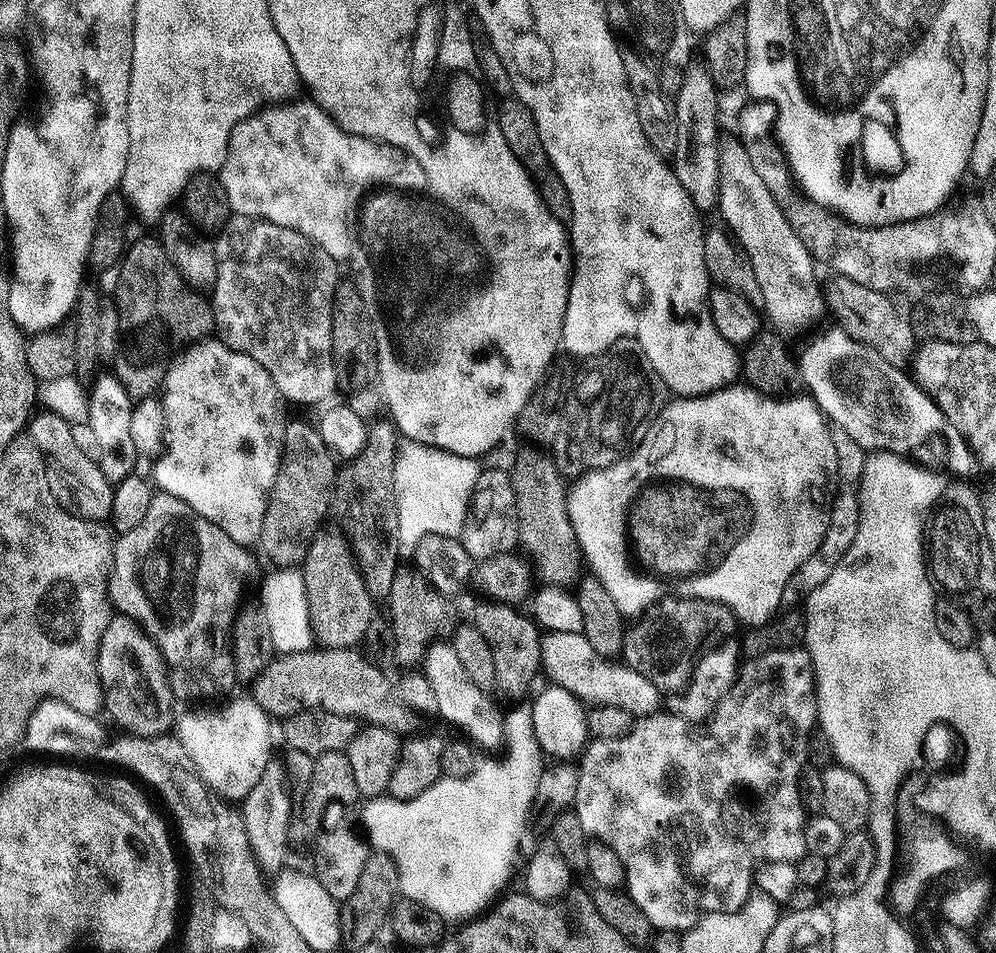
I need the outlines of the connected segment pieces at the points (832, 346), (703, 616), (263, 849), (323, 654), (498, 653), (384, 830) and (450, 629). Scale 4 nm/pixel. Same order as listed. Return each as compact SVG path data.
M839 326L831 327L817 340L810 341L805 346L804 353L799 353L798 356L803 387L808 387L805 388L807 395L816 401L829 421L842 426L842 430L846 430L846 434L850 434L850 438L854 438L854 442L858 442L858 446L862 446L869 453L893 452L925 466L949 468L956 475L953 477L968 478L968 475L978 468L976 455L964 441L964 435L958 429L950 427L948 419L944 417L940 407L932 401L931 396L923 392L903 367L886 362L886 358L882 358L879 352L875 352L861 340L855 340L846 329Z
M691 598L665 599L657 602L635 621L636 624L624 633L623 659L642 678L650 678L654 686L662 694L683 692L692 674L686 674L682 664L695 664L690 660L670 660L668 656L692 656L694 650L702 654L702 650L710 651L733 639L737 634L736 616L725 604L713 600L693 600Z
M272 759L266 770L262 770L262 778L242 802L242 815L252 843L252 853L256 855L260 869L266 874L281 871L285 867L284 859L288 856L288 835L292 832L292 816L294 820L292 789L288 783L288 771L284 768L283 759Z
M313 646L305 652L277 655L251 685L251 699L273 718L287 718L299 712L315 710L351 716L377 728L390 728L397 734L415 733L412 731L416 728L417 713L400 699L394 691L393 681L391 684L358 653L356 648Z
M483 602L484 604L480 604L476 608L476 617L474 617L474 623L478 630L482 630L482 638L486 638L486 642L490 646L490 654L494 654L494 678L496 679L495 691L497 693L501 692L504 696L509 696L510 699L519 701L521 698L519 696L524 696L528 692L528 687L531 686L532 683L536 680L536 675L539 677L541 675L542 669L540 667L540 642L542 637L541 629L538 627L535 620L532 619L531 615L525 614L524 616L519 611L521 610L519 607L513 606L511 604L498 604L495 602Z
M521 703L518 706L521 706L521 708L516 709L512 713L509 711L504 717L505 743L506 749L508 748L508 753L504 756L504 762L488 760L484 764L483 761L483 763L477 767L476 772L474 774L470 774L466 778L454 778L453 780L441 778L438 782L434 782L434 786L430 786L430 790L426 790L422 794L418 794L418 798L414 798L413 800L372 798L365 803L368 805L364 808L365 829L363 828L363 831L366 833L371 847L375 849L375 851L384 852L388 856L392 856L394 858L394 862L400 868L399 895L403 897L403 899L413 900L422 906L426 906L430 910L434 910L445 921L451 922L451 920L460 920L459 922L464 922L469 918L477 917L484 909L487 909L489 905L491 905L493 901L501 895L501 893L505 891L503 888L507 886L508 879L511 878L512 871L516 868L516 859L520 856L520 843L524 840L524 827L529 827L532 803L535 798L535 790L538 786L539 778L546 767L545 757L542 755L539 742L537 742L535 738L534 719L531 718L531 703L524 703Z
M397 571L390 594L386 597L390 628L396 636L396 660L404 666L416 666L423 661L431 644L451 637L458 627L456 608L449 597L442 595L419 571Z

